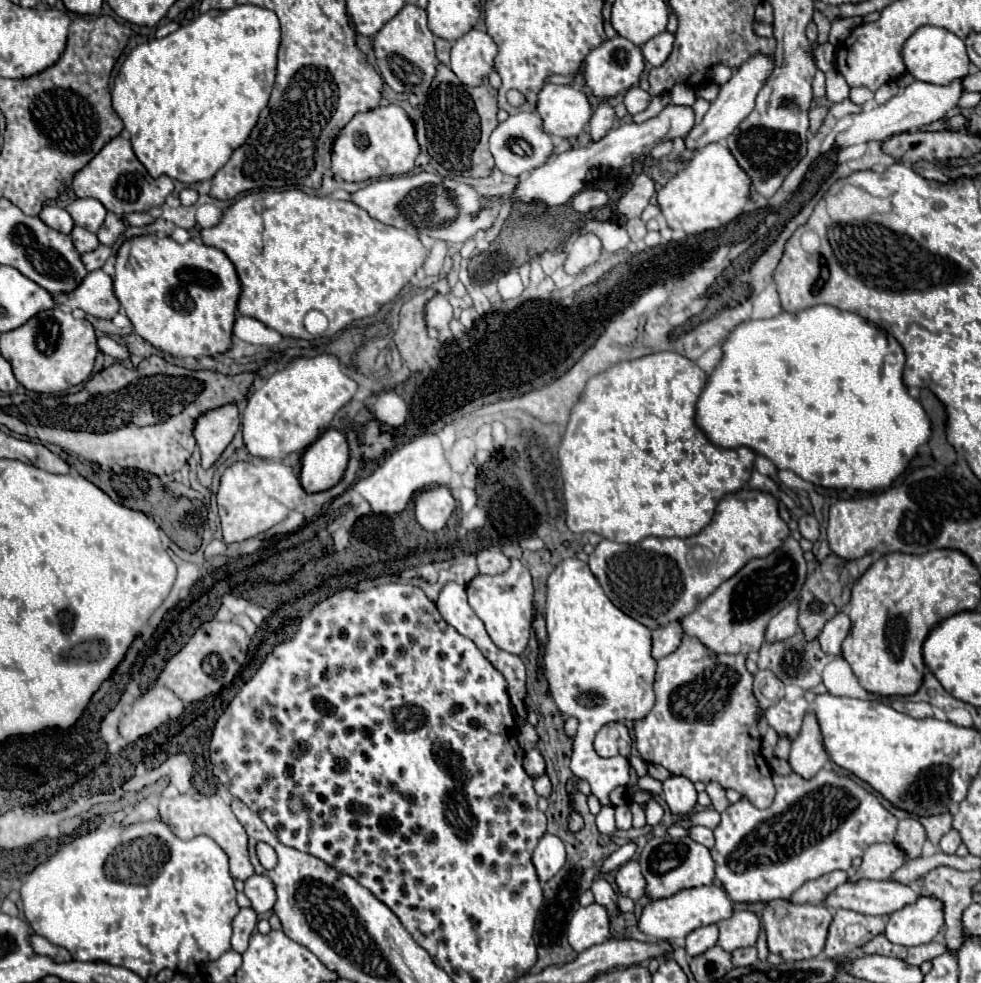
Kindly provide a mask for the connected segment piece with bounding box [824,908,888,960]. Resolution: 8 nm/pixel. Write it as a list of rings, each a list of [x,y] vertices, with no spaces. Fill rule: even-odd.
[[[836,910],[830,924],[824,956],[836,960],[838,956],[858,952],[866,942],[884,932],[888,916],[866,916],[852,910]]]

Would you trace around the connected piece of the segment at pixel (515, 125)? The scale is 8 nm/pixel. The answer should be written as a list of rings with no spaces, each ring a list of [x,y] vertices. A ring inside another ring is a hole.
[[[518,112],[508,116],[508,120],[500,122],[490,134],[490,152],[494,156],[496,168],[508,176],[520,176],[522,172],[530,172],[542,166],[554,152],[552,138],[542,130],[542,122],[534,112]]]

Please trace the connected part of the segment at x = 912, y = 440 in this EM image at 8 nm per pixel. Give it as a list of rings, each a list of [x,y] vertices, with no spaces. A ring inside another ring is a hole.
[[[812,306],[800,312],[782,312],[770,320],[748,320],[738,324],[728,338],[722,342],[722,360],[708,376],[708,382],[696,402],[696,426],[706,434],[706,438],[722,448],[740,448],[746,446],[756,454],[766,456],[776,464],[778,470],[792,470],[800,478],[824,486],[824,488],[854,488],[854,490],[884,490],[896,476],[900,476],[908,462],[916,456],[920,444],[926,444],[930,438],[930,422],[918,400],[908,396],[906,386],[902,384],[904,370],[904,352],[902,346],[884,330],[870,324],[858,314],[838,310],[834,306]]]

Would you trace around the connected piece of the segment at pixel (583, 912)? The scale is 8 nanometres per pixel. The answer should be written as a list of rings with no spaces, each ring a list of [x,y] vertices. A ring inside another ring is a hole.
[[[600,904],[580,908],[568,926],[568,942],[576,952],[602,944],[610,936],[610,914]]]

